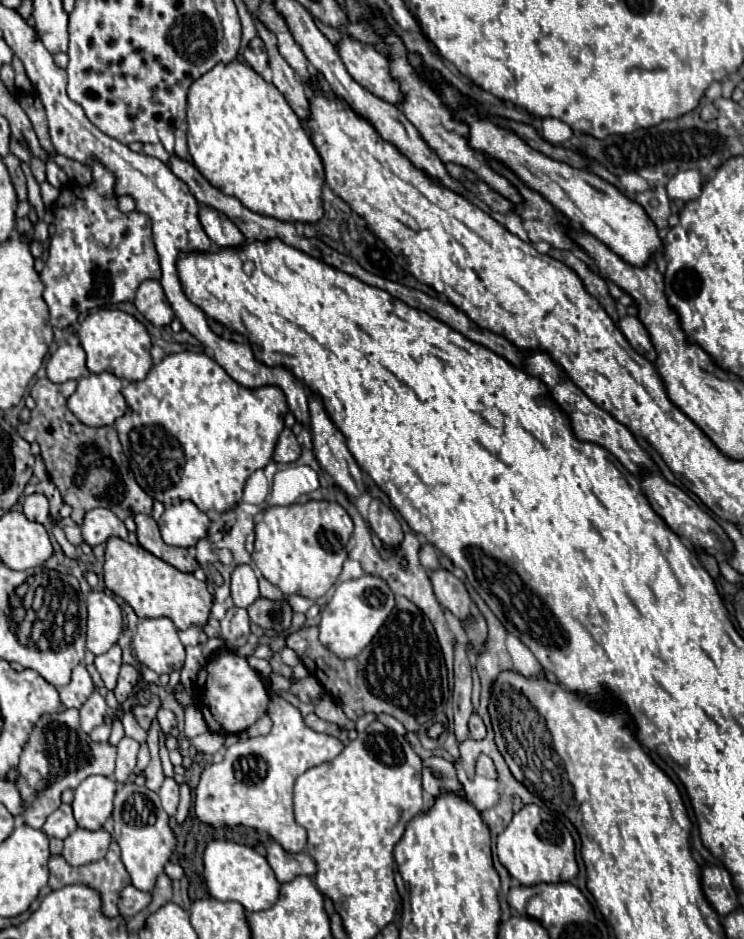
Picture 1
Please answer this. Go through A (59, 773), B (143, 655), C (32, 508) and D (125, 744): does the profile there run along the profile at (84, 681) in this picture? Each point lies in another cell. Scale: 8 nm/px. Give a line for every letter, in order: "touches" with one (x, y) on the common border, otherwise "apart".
A: touches (72, 707)
B: apart
C: apart
D: apart

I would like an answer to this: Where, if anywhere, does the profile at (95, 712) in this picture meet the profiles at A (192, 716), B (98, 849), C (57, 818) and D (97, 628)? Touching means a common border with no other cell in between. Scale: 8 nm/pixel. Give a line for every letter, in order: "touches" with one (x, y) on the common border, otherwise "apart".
A: apart
B: apart
C: apart
D: apart

